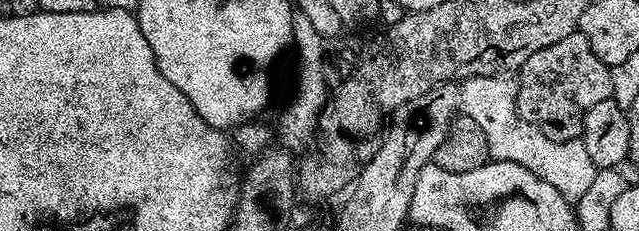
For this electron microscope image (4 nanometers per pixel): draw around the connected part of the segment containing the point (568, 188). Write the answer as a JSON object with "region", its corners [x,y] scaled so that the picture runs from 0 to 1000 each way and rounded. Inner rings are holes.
{"region":[[[743,316],[740,329],[725,333],[720,368],[723,377],[717,390],[717,442],[714,424],[715,472],[728,506],[751,537],[751,571],[757,571],[757,606],[764,606],[768,688],[826,727],[826,745],[845,762],[845,779],[853,779],[856,797],[864,797],[864,814],[870,814],[870,831],[876,831],[886,874],[905,879],[908,848],[914,848],[914,827],[926,801],[926,779],[933,779],[937,740],[920,680],[911,610],[903,597],[887,615],[858,606],[858,589],[845,571],[845,554],[833,554],[833,537],[815,511],[808,468],[809,351],[790,316],[764,329]]]}

